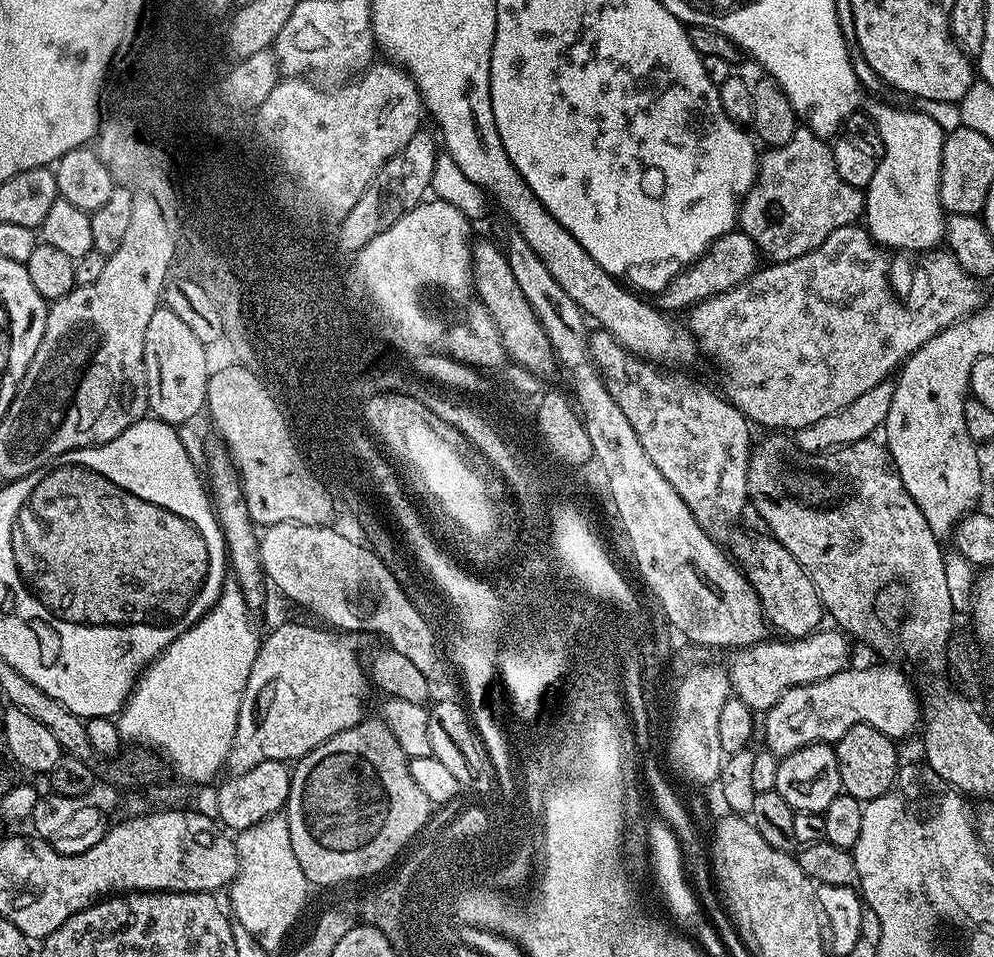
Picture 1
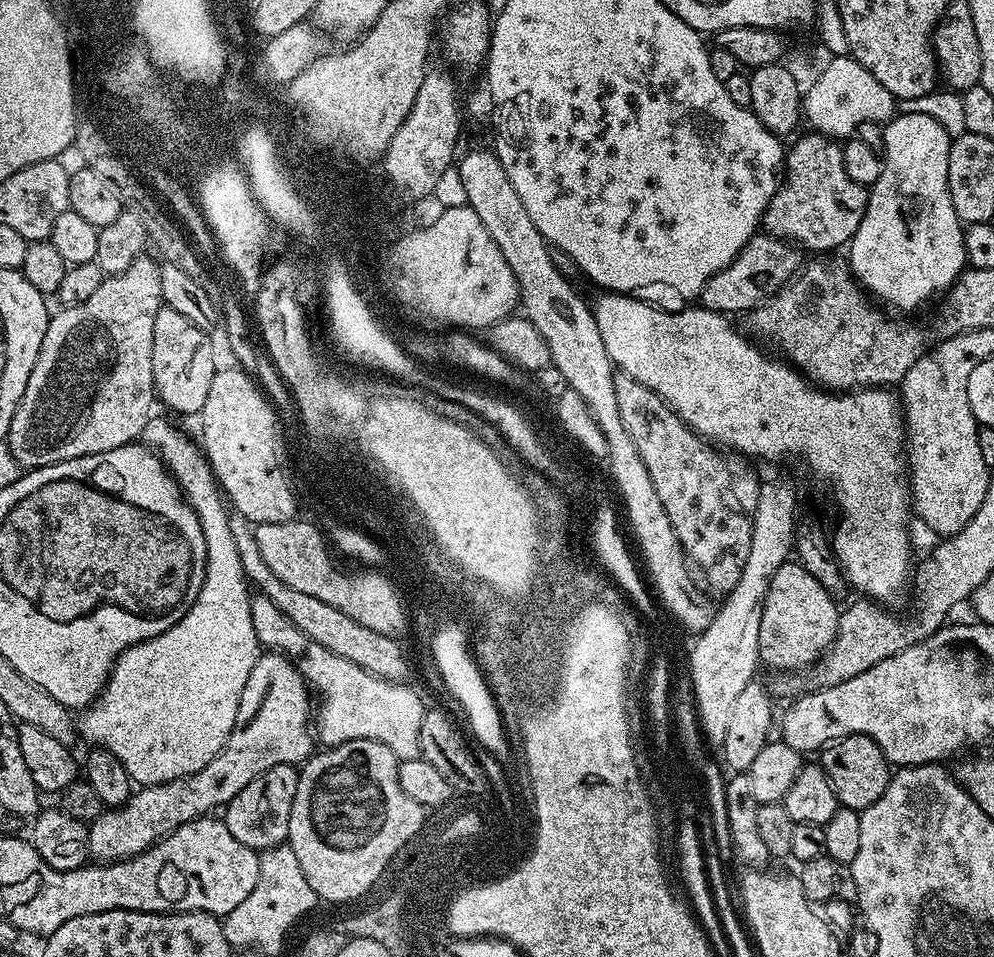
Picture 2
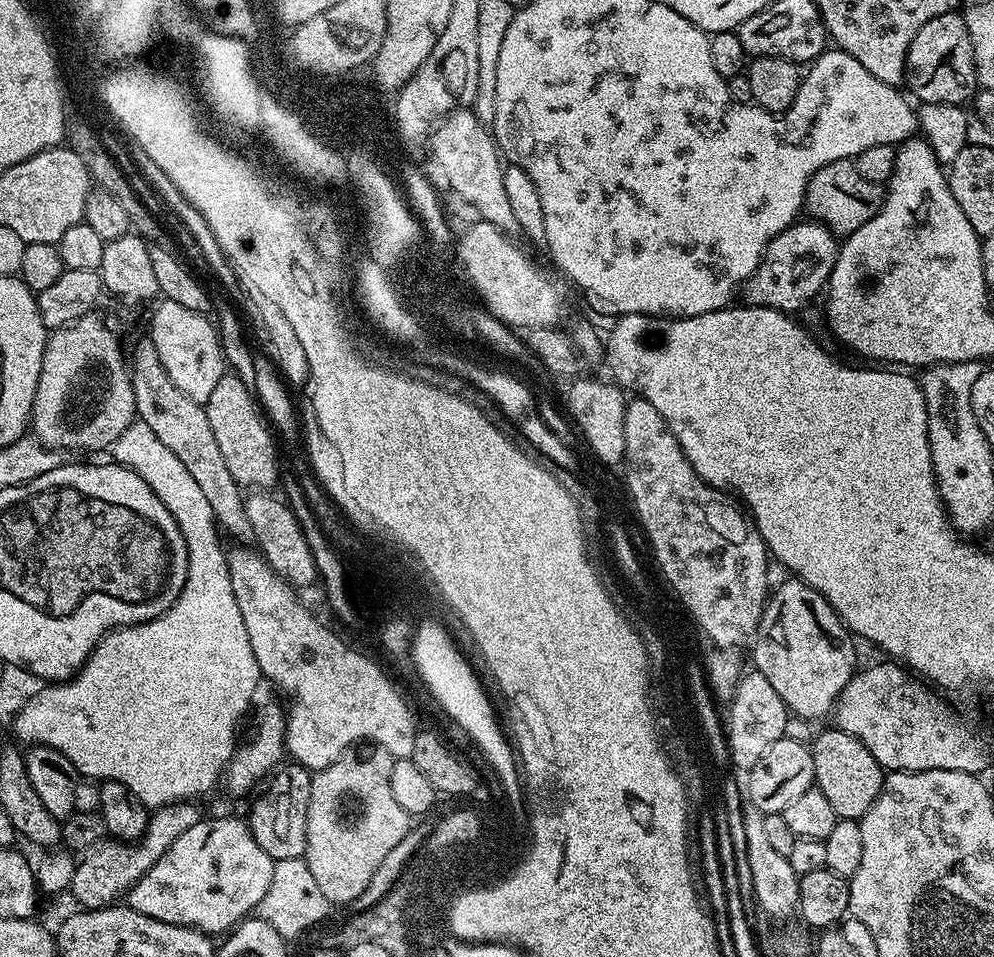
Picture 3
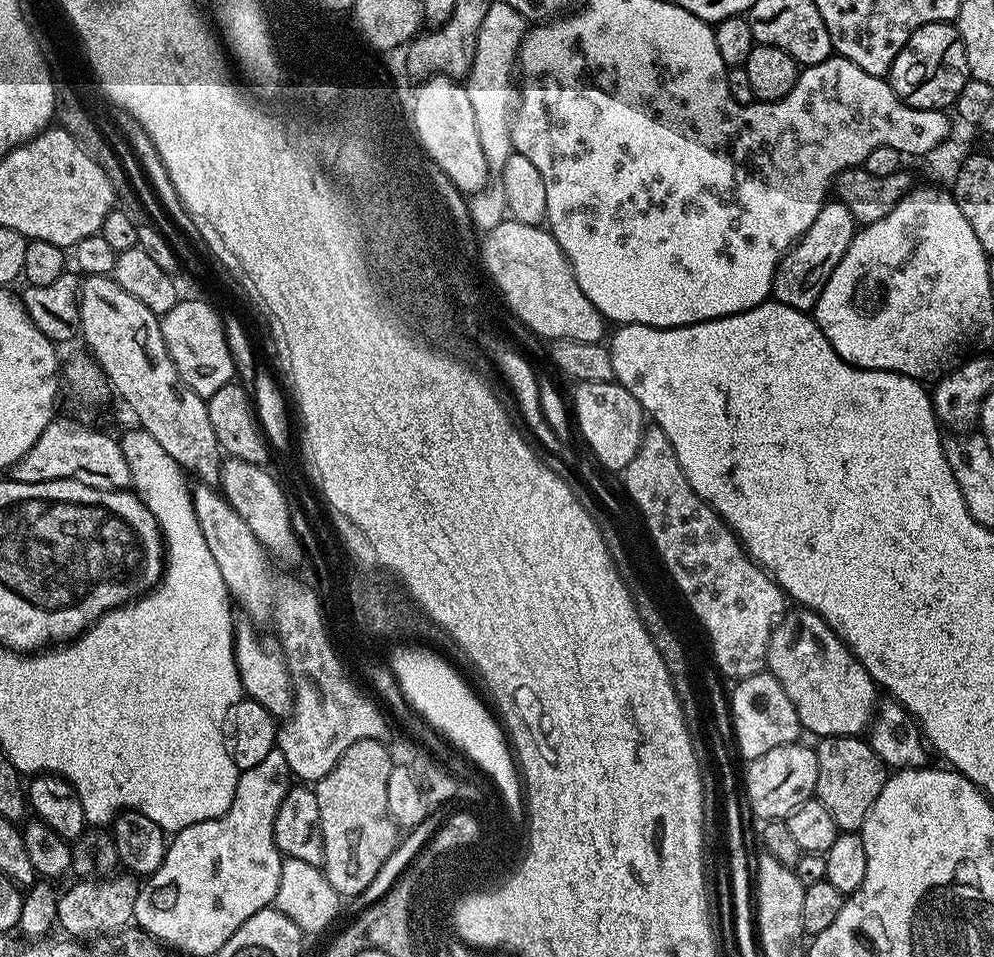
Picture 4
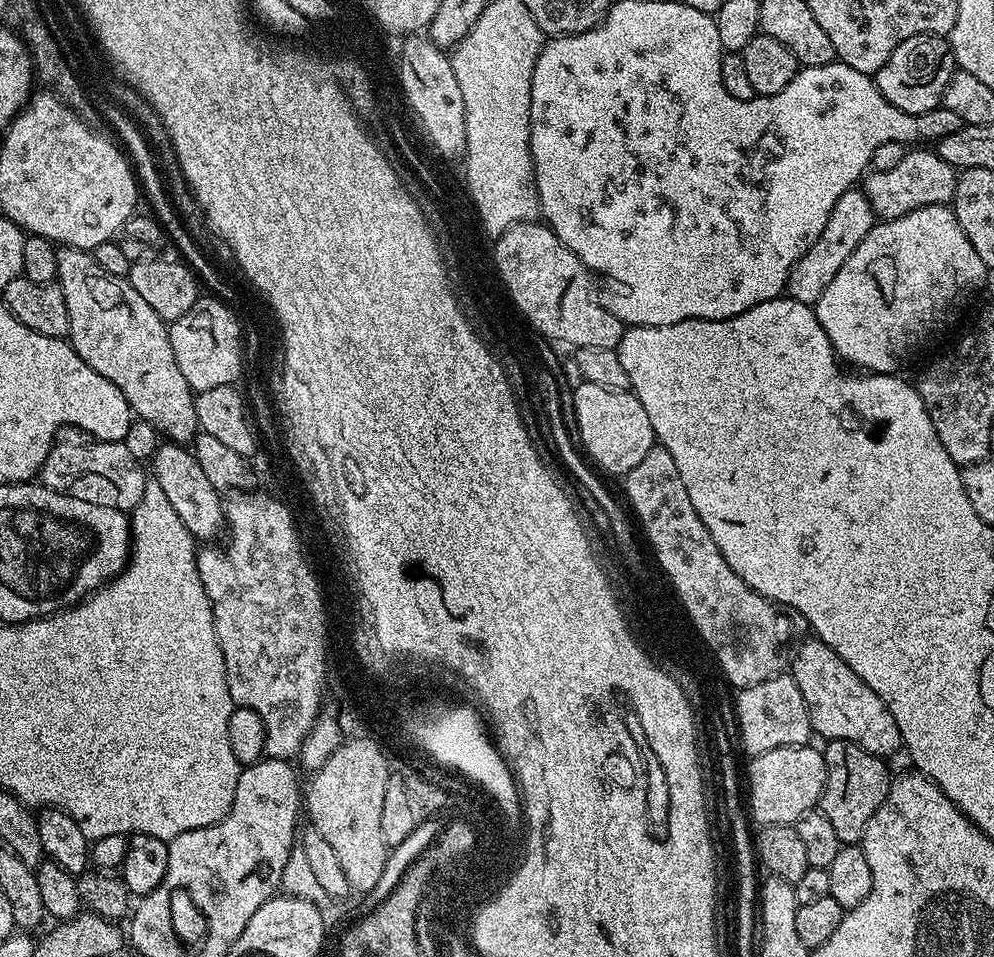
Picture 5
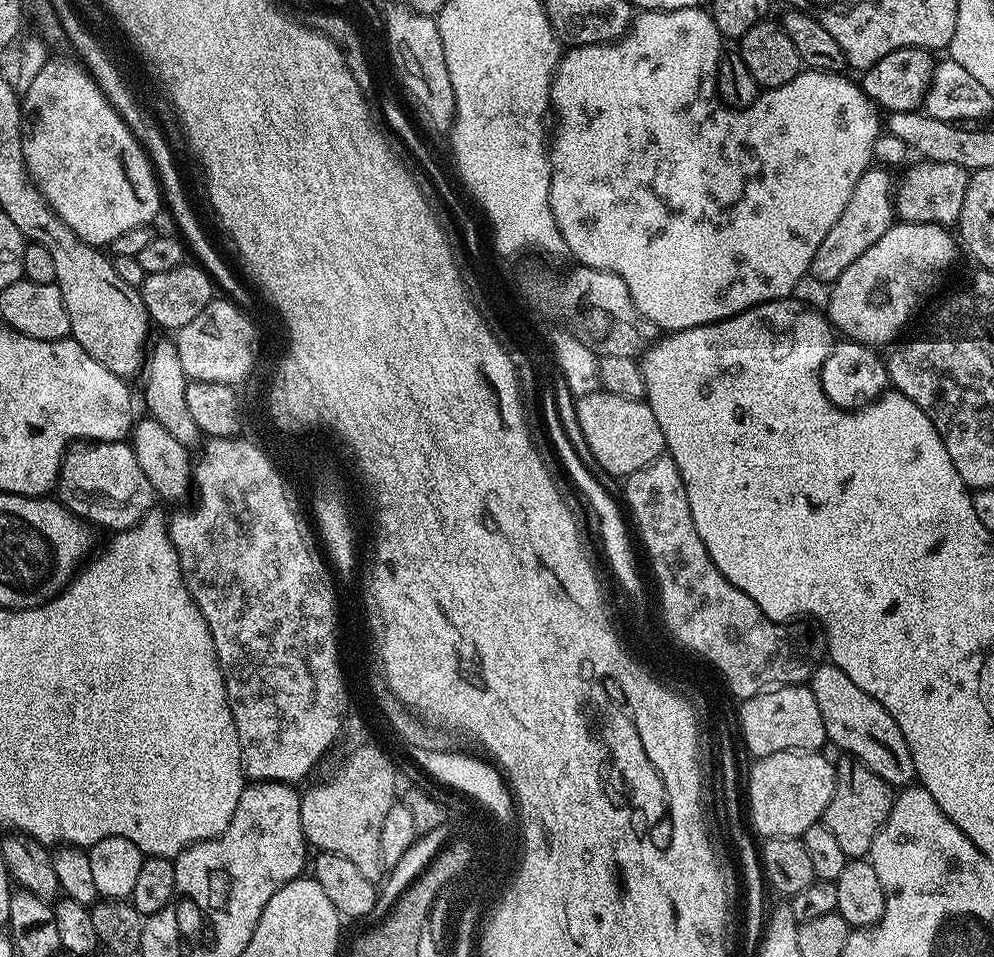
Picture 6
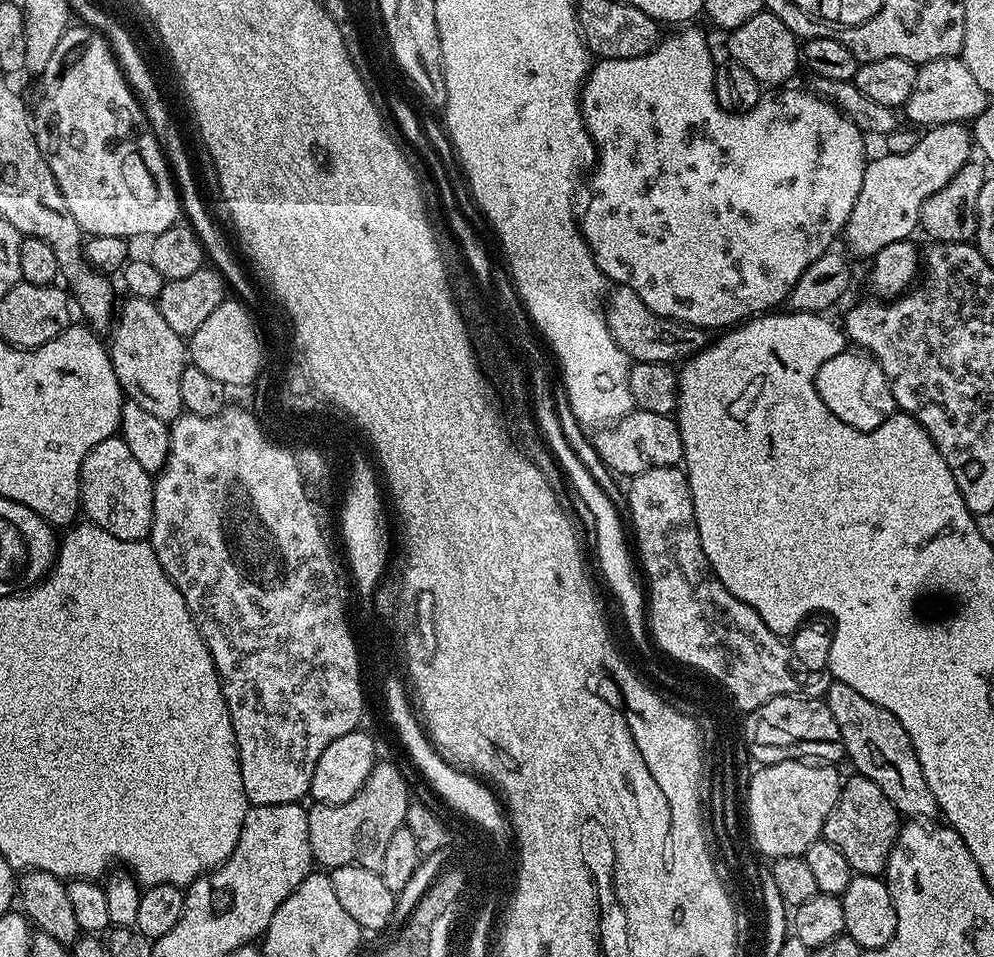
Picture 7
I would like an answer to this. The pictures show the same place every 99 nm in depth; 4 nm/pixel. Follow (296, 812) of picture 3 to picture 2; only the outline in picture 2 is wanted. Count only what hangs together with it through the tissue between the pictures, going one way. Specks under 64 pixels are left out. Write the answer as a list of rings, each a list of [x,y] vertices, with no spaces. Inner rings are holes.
[[[279,764],[266,774],[258,774],[250,786],[245,786],[222,812],[224,824],[242,846],[257,850],[276,848],[288,839],[290,806],[294,806],[294,794],[298,794],[299,771],[291,764]]]

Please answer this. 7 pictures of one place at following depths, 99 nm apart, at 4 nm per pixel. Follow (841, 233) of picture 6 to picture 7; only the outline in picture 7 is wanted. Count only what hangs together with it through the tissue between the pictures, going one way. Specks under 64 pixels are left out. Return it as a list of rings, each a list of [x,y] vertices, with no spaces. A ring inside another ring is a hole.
[[[937,124],[925,132],[928,133],[917,139],[914,150],[906,150],[906,154],[893,156],[880,154],[877,160],[869,159],[865,163],[862,190],[858,190],[858,198],[854,198],[854,210],[850,210],[850,218],[844,223],[842,233],[842,244],[843,240],[845,244],[843,247],[853,257],[856,255],[871,258],[878,255],[886,246],[890,246],[890,242],[909,239],[913,235],[911,232],[920,228],[920,211],[926,198],[942,190],[942,186],[946,186],[946,182],[950,182],[950,178],[954,178],[958,170],[962,170],[962,166],[973,159],[974,141],[971,131],[964,124]]]

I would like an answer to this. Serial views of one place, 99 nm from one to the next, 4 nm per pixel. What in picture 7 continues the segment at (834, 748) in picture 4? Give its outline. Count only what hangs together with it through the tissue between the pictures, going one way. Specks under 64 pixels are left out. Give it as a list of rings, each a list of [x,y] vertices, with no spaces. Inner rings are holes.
[[[852,774],[852,777],[845,779],[840,786],[838,794],[838,802],[834,806],[834,810],[830,810],[830,814],[824,823],[822,833],[823,839],[830,842],[830,846],[838,846],[845,857],[846,862],[850,862],[853,873],[858,876],[880,876],[887,869],[888,855],[894,846],[896,836],[902,827],[902,817],[897,812],[896,807],[890,802],[890,798],[886,798],[886,794],[882,794],[879,786],[870,778],[859,774]]]

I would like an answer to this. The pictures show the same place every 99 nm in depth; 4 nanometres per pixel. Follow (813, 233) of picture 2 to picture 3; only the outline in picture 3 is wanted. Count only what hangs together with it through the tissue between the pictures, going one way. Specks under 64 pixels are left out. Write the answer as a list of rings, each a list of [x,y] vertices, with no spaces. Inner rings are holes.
[[[839,160],[822,166],[822,170],[812,175],[804,195],[804,208],[811,219],[827,224],[833,236],[843,238],[858,230],[858,226],[866,226],[878,214],[885,191],[885,185],[862,178],[852,160]]]

